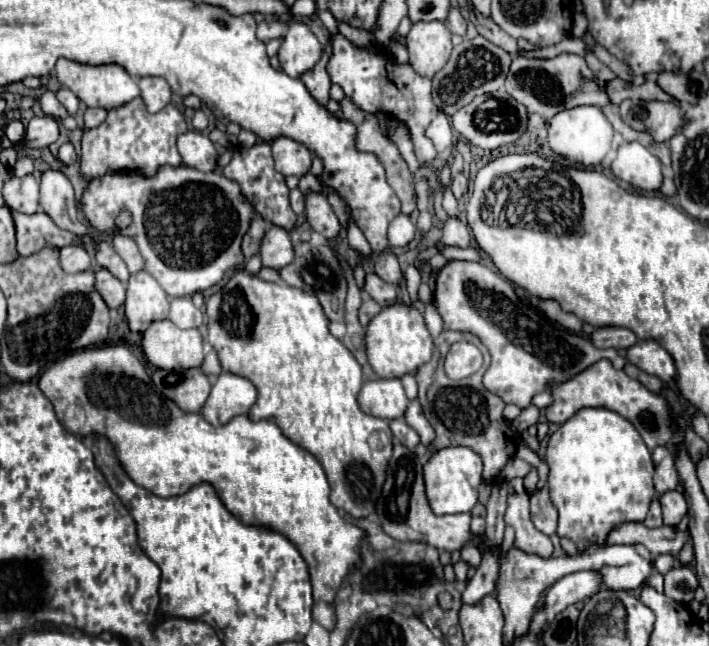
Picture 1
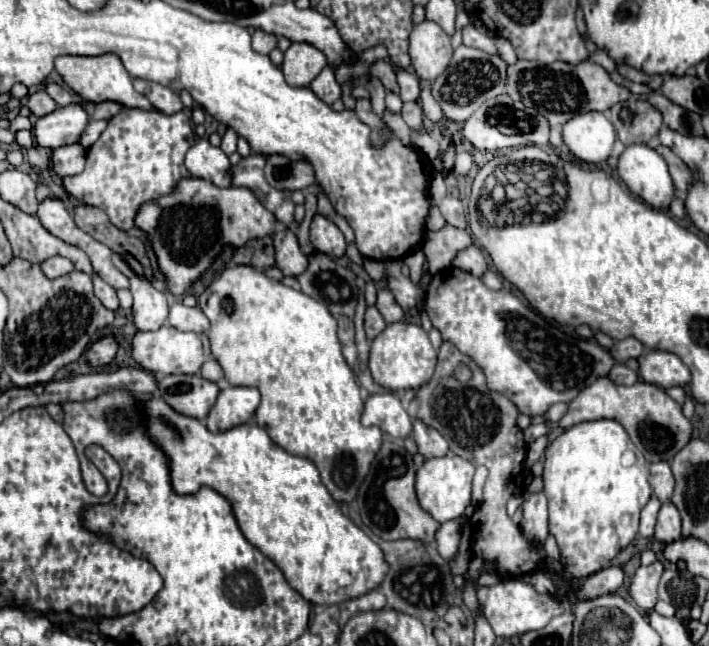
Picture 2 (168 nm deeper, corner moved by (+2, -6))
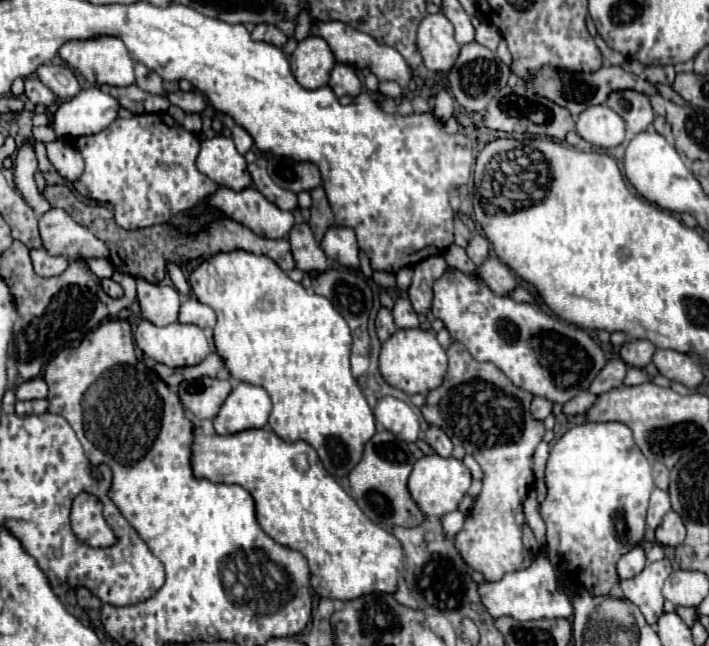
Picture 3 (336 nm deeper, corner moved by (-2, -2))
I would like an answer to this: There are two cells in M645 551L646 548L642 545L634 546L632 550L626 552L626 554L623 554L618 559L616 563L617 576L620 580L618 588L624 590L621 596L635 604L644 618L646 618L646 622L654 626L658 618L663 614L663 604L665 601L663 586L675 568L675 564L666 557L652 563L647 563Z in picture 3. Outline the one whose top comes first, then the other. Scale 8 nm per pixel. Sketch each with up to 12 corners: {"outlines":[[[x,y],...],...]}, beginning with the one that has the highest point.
{"outlines":[[[642,545],[618,559],[620,581],[632,578],[647,564]],[[670,559],[645,564],[621,580],[621,596],[635,604],[650,625],[663,614],[663,586]]]}

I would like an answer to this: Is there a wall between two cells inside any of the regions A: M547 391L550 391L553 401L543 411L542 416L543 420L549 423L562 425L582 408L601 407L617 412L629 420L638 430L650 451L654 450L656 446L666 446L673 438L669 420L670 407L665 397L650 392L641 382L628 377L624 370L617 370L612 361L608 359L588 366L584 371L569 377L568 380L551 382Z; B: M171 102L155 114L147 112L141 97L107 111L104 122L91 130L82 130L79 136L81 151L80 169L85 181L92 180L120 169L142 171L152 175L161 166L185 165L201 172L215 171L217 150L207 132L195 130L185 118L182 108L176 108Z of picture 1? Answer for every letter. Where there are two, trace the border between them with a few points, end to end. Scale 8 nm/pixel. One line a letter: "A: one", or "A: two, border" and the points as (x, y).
A: one
B: two, border (190, 128), (181, 132), (176, 137), (176, 148), (183, 164)

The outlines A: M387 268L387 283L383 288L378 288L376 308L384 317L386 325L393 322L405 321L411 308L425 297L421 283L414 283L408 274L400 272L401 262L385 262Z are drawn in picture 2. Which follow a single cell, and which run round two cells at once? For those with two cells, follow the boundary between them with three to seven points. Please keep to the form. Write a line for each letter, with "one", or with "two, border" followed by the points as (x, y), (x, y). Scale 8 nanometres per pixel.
A: two, border (386, 286), (395, 301), (405, 312)

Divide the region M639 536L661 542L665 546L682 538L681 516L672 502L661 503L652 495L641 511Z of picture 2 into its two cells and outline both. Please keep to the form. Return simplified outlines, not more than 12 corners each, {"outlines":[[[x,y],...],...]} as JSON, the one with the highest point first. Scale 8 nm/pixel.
{"outlines":[[[652,495],[641,511],[640,538],[653,540],[662,503]],[[662,503],[653,540],[665,546],[682,538],[681,516]]]}

